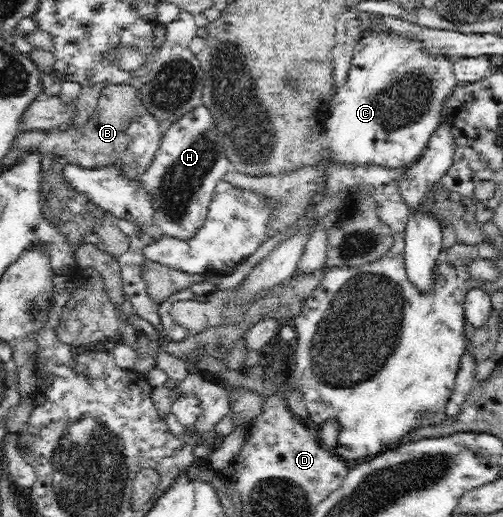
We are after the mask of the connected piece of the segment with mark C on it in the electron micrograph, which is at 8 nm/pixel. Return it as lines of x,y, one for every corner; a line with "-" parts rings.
377,23
362,36
343,86
337,88
328,104
322,140
324,149
333,152
339,167
379,165
399,169
421,157
429,139
441,122
441,112
449,94
459,84
454,74
454,60
445,55
425,53
419,41
391,31
383,31

